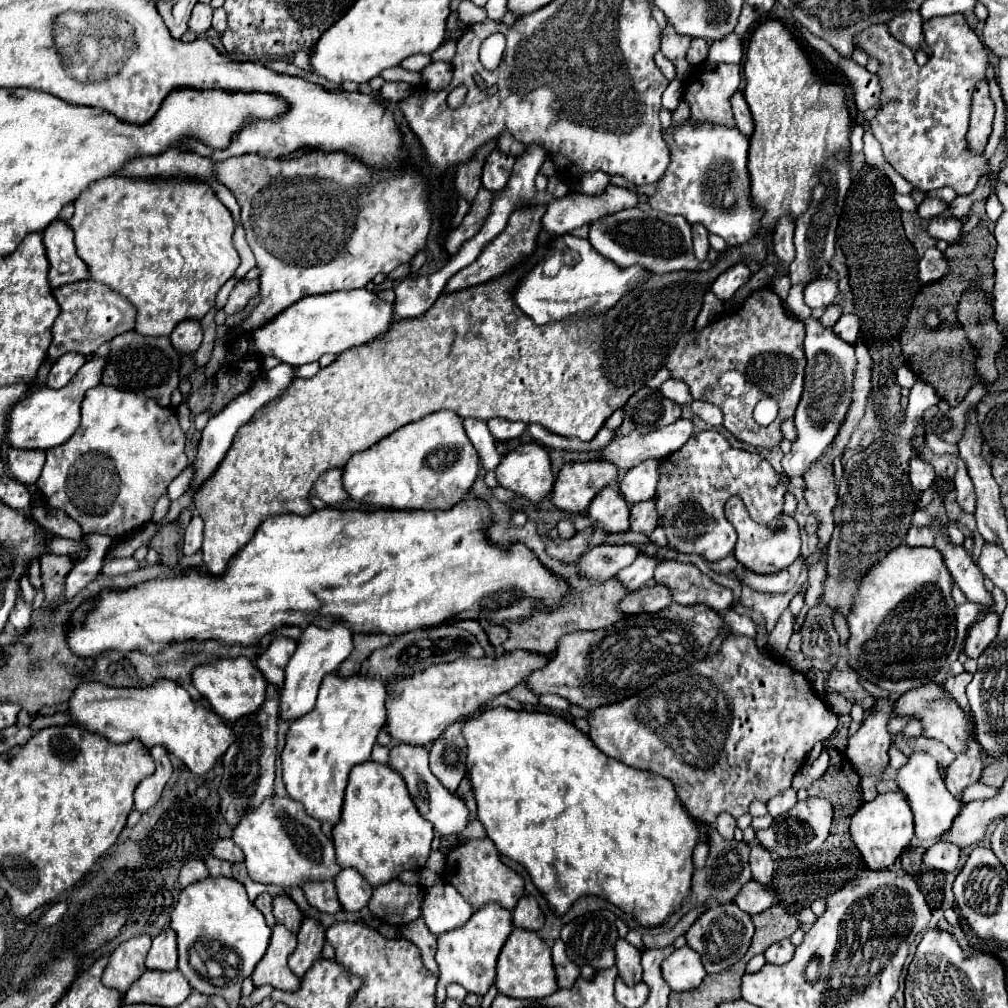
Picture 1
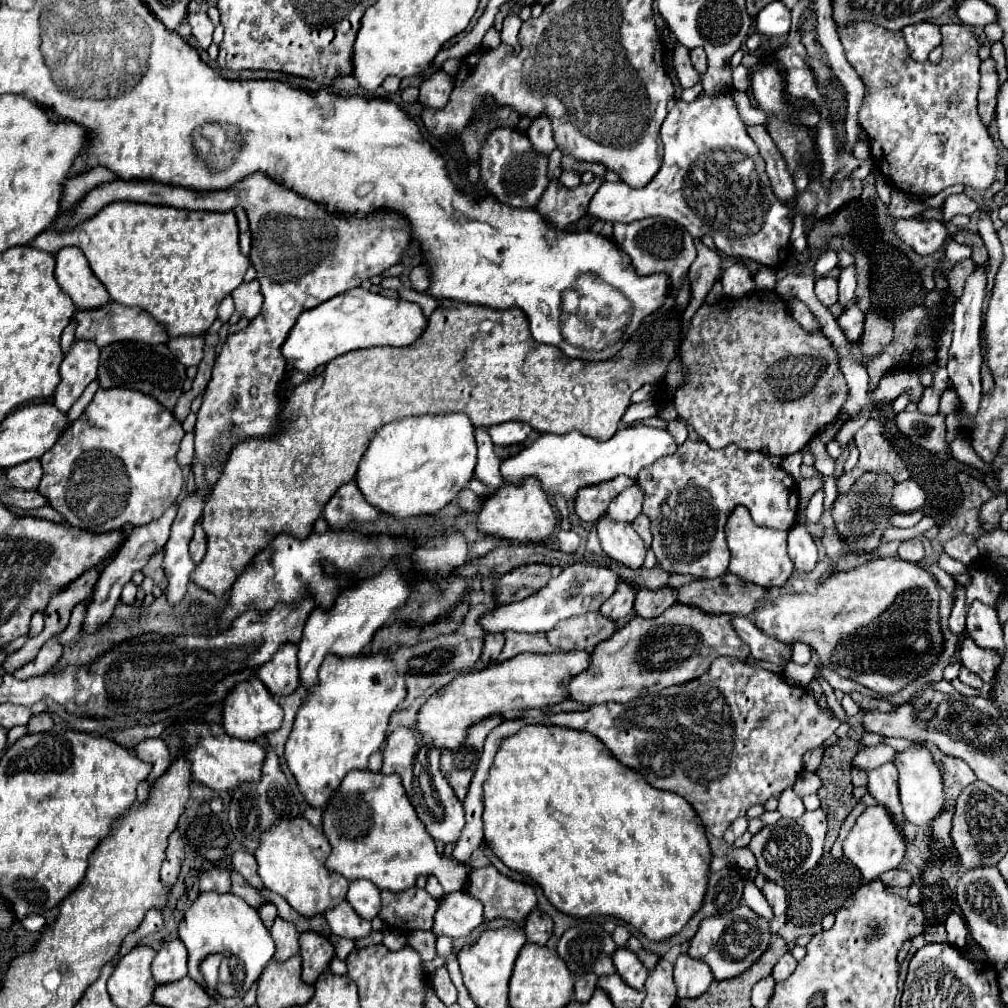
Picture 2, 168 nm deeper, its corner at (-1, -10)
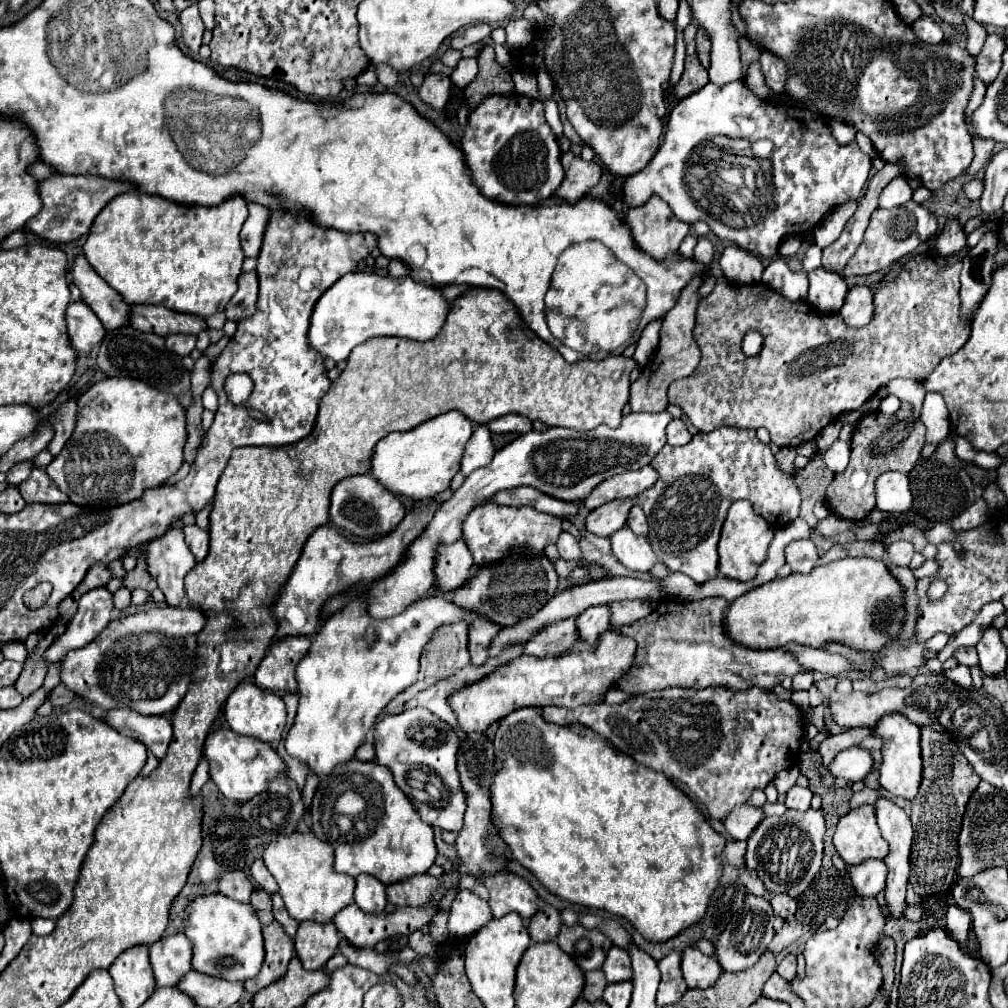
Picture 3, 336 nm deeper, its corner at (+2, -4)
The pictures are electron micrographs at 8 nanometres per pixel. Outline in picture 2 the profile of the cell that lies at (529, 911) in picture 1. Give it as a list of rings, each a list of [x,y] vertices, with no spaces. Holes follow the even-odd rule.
[[[534,909],[524,921],[524,931],[530,943],[544,945],[552,935],[552,919],[544,911]]]

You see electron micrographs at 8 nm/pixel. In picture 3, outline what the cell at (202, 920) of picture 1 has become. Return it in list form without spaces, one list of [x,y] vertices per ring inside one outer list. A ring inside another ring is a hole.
[[[221,893],[201,895],[185,911],[185,935],[193,943],[193,969],[205,975],[217,975],[231,981],[245,981],[259,973],[265,957],[261,923],[251,905],[237,903]],[[231,957],[231,967],[221,967],[219,961]]]

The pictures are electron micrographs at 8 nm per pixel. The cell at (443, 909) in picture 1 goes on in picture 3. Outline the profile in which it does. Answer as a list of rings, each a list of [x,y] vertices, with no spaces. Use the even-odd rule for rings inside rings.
[[[463,889],[453,905],[449,915],[449,933],[451,935],[471,935],[485,927],[493,919],[491,907],[487,901],[477,897],[473,891]]]

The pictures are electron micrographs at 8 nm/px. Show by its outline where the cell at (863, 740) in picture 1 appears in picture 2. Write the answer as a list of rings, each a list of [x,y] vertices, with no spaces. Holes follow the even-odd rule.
[[[892,763],[880,765],[876,769],[866,771],[868,773],[868,793],[884,805],[892,817],[896,817],[896,823],[902,823],[902,805],[898,799],[898,771]]]

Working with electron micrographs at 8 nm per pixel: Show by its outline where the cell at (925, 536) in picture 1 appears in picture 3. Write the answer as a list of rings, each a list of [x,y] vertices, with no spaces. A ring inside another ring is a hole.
[[[895,541],[895,543],[889,545],[887,553],[889,553],[889,561],[893,565],[909,567],[909,561],[911,561],[911,557],[913,557],[915,551],[913,551],[913,545],[911,543],[907,543],[907,541]]]

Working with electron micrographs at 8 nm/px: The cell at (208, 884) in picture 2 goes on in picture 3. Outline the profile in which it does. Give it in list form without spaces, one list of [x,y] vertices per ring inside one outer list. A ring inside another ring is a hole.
[[[229,871],[219,881],[219,893],[227,895],[235,901],[249,903],[249,897],[253,893],[253,883],[247,879],[247,875],[243,871]]]

